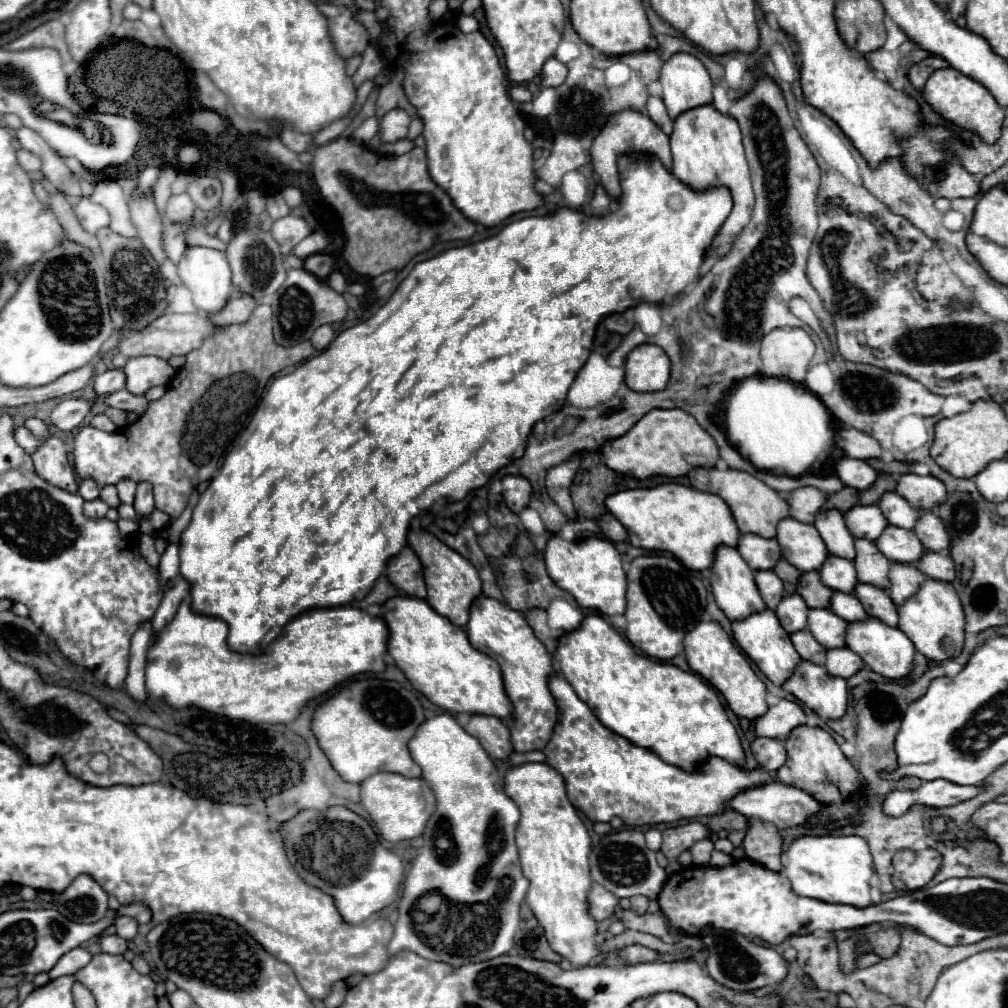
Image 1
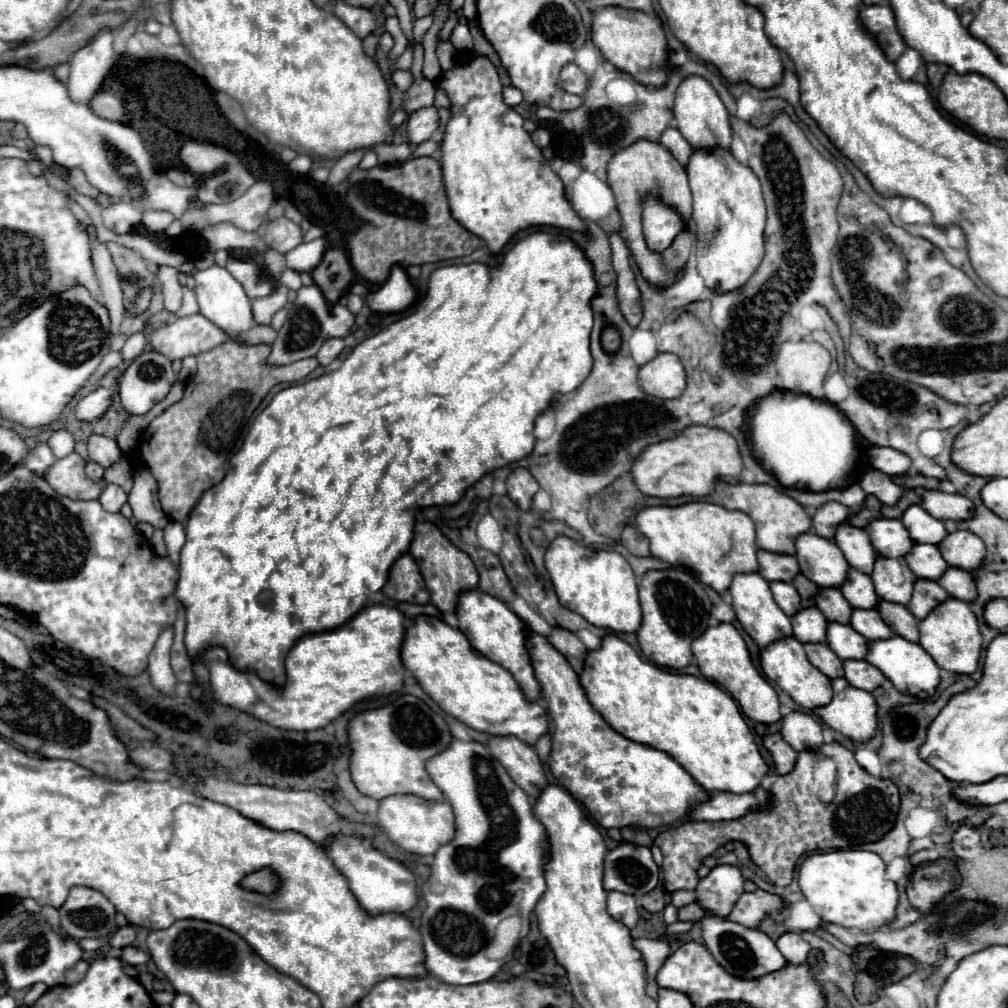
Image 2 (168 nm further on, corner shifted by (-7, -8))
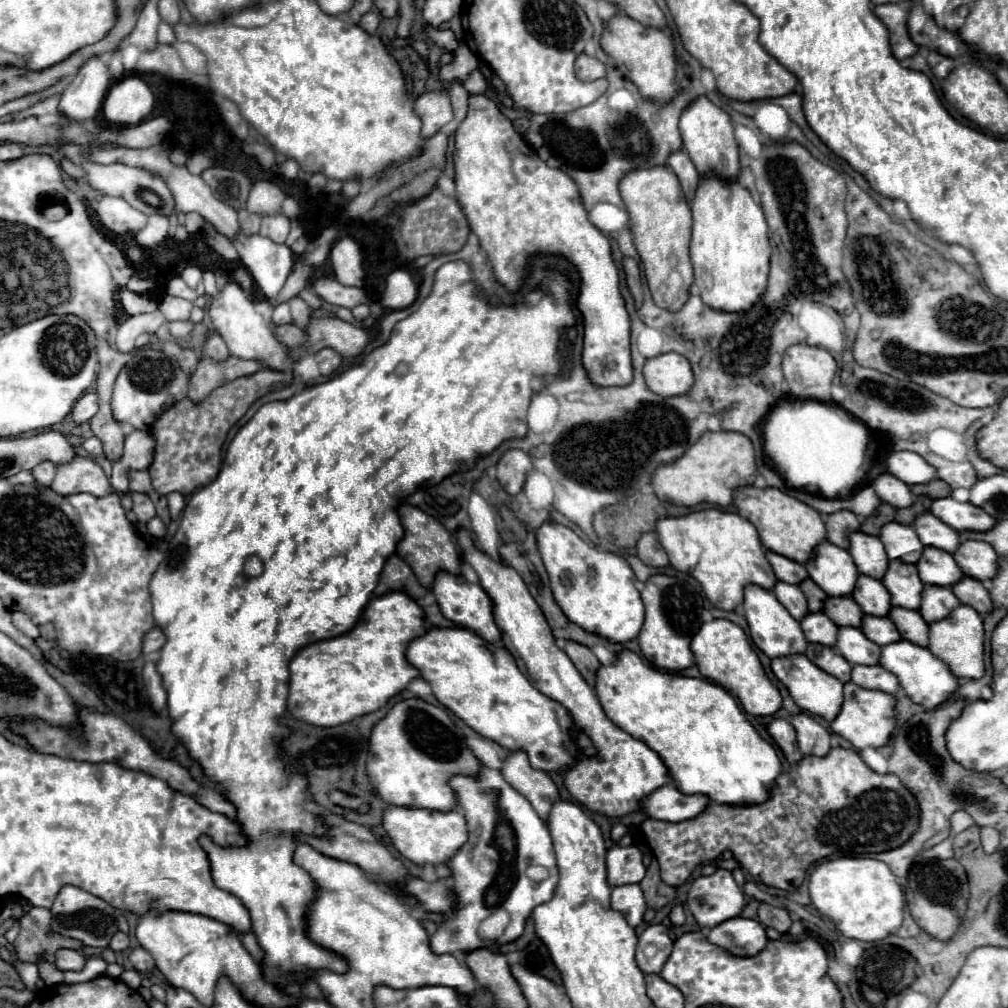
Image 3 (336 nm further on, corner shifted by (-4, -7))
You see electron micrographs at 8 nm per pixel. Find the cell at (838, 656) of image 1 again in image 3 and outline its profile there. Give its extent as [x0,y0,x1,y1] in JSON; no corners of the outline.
[851,665,901,695]

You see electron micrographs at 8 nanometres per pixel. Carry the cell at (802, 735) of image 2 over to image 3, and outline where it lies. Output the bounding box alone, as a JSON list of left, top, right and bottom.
[791,713,831,757]

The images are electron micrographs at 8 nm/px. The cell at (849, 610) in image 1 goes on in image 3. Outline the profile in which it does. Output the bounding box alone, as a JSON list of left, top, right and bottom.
[861,615,901,647]

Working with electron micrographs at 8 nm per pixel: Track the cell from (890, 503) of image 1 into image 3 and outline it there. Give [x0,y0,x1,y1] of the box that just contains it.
[913,513,959,553]

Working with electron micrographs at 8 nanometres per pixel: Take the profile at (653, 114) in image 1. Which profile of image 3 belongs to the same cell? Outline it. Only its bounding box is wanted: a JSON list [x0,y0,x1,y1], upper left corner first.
[667,151,699,203]

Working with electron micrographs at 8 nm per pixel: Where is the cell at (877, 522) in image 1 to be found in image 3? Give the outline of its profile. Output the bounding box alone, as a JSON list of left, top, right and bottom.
[879,521,925,563]

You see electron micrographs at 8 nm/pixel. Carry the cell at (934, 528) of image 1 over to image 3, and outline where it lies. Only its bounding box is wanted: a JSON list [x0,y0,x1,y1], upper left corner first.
[953,541,997,581]

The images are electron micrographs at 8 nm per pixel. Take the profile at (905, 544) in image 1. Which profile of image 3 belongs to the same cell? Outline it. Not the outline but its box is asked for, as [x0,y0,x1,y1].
[917,547,963,587]

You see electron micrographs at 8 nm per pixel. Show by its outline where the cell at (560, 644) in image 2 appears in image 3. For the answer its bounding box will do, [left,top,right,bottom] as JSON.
[565,641,601,687]

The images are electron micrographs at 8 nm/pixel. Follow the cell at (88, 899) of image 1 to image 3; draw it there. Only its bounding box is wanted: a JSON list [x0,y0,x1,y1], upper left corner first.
[51,885,119,947]

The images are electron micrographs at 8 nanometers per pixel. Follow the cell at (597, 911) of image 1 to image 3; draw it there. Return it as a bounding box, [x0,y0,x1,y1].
[611,883,647,927]

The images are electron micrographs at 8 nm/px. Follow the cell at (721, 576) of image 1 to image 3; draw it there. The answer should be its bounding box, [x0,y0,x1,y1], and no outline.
[743,585,807,659]

